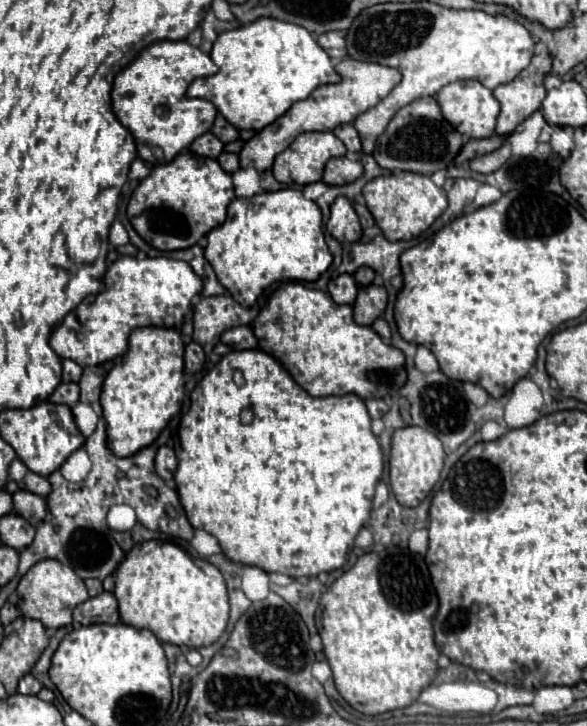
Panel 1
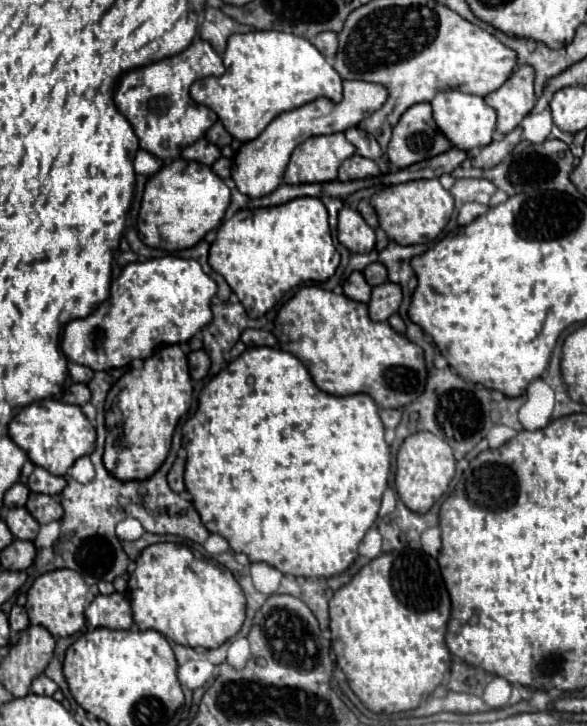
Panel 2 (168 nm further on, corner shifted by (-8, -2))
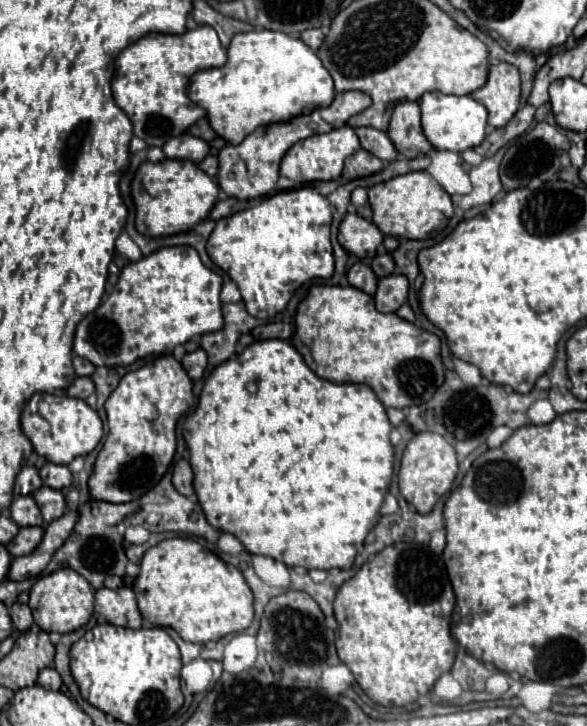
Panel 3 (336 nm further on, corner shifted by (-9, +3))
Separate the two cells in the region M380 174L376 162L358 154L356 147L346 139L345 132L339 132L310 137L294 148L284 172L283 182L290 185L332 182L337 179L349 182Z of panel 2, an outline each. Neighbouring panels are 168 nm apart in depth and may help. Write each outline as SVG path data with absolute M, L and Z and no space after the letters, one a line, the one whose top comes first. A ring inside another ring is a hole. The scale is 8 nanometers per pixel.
M345 132L310 137L294 148L284 172L283 182L298 185L336 181L340 165L356 152L356 147L346 139Z
M358 152L348 157L339 168L337 179L342 182L349 182L356 179L366 179L380 175L381 171L372 159L362 157Z

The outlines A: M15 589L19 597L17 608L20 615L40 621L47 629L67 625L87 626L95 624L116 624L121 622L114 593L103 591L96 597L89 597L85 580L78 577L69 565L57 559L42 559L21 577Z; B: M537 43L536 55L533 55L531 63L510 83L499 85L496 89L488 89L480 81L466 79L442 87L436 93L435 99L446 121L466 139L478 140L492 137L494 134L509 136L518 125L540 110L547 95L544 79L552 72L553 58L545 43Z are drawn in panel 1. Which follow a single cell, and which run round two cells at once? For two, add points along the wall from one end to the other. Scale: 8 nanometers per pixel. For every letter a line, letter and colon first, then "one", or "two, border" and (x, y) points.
A: two, border (89, 597), (72, 610), (72, 621), (74, 623)
B: two, border (493, 89), (493, 95), (499, 103), (499, 113), (494, 129), (495, 133)

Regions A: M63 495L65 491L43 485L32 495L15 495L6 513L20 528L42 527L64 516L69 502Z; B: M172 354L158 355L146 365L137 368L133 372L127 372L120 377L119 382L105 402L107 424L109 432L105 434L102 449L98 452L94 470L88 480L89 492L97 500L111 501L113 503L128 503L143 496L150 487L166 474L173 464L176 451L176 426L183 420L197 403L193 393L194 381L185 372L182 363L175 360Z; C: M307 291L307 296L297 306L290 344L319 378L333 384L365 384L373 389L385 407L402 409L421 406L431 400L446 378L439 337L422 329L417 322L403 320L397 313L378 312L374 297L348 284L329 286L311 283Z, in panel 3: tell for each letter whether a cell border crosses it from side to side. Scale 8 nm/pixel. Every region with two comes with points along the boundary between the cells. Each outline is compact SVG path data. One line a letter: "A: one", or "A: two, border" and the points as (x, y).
A: two, border (32, 495), (32, 499), (36, 503), (42, 520), (45, 523)
B: one
C: one

